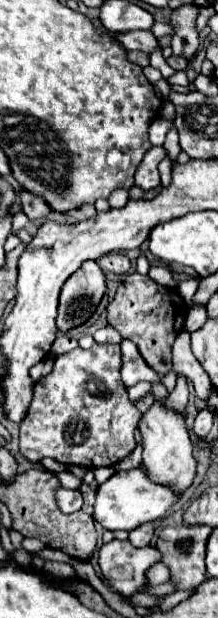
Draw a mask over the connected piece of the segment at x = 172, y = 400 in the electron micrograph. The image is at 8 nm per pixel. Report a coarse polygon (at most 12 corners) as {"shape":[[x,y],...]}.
{"shape":[[178,377],[176,389],[164,399],[164,407],[184,413],[188,385]]}

